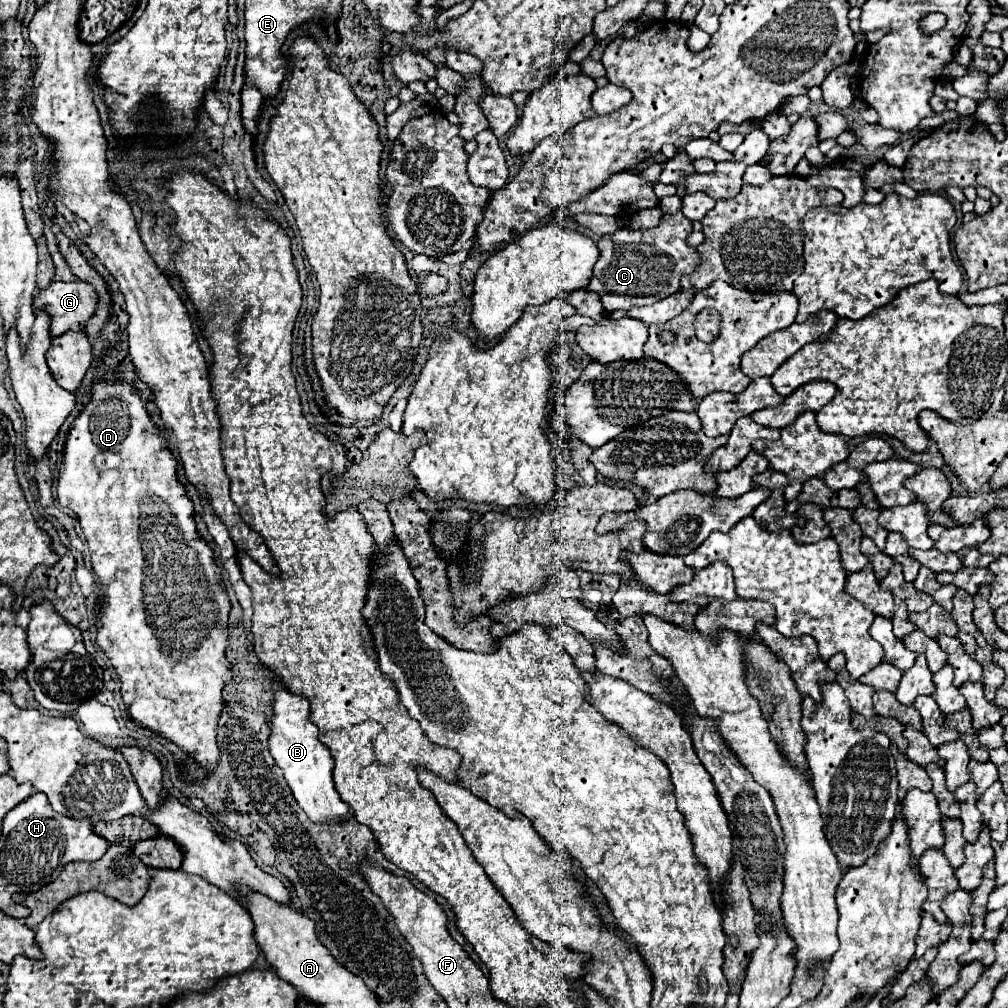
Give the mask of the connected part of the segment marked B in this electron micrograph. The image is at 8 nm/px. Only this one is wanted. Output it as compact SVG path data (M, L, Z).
M272 676L274 690L274 718L270 722L270 754L276 760L278 768L282 768L288 788L296 798L298 806L308 814L308 818L316 824L338 824L344 822L350 814L350 808L342 802L334 788L332 768L334 758L330 750L318 740L318 728L310 720L308 700L296 696L284 688L280 678Z

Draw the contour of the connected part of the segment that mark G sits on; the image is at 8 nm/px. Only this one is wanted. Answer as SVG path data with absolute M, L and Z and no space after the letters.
M52 282L40 290L32 308L44 310L50 316L50 334L60 336L68 330L80 328L98 304L98 294L90 284L76 282Z

